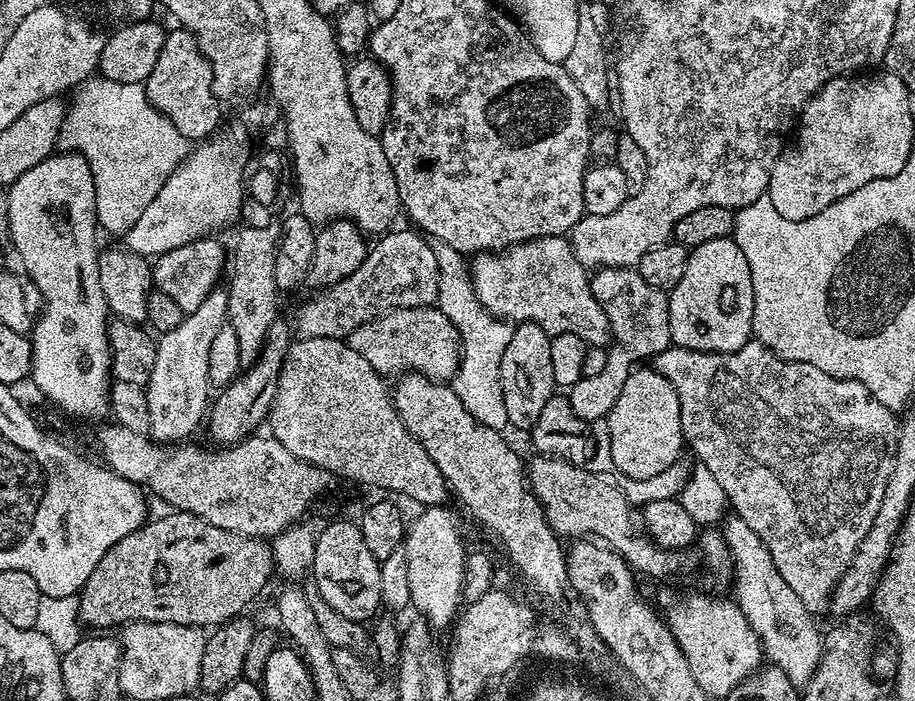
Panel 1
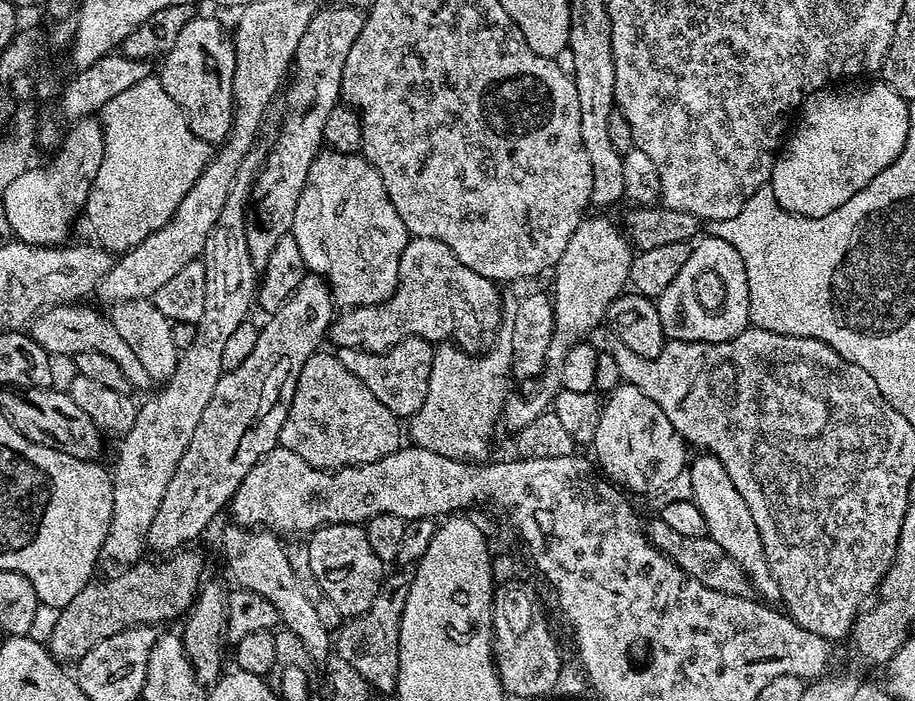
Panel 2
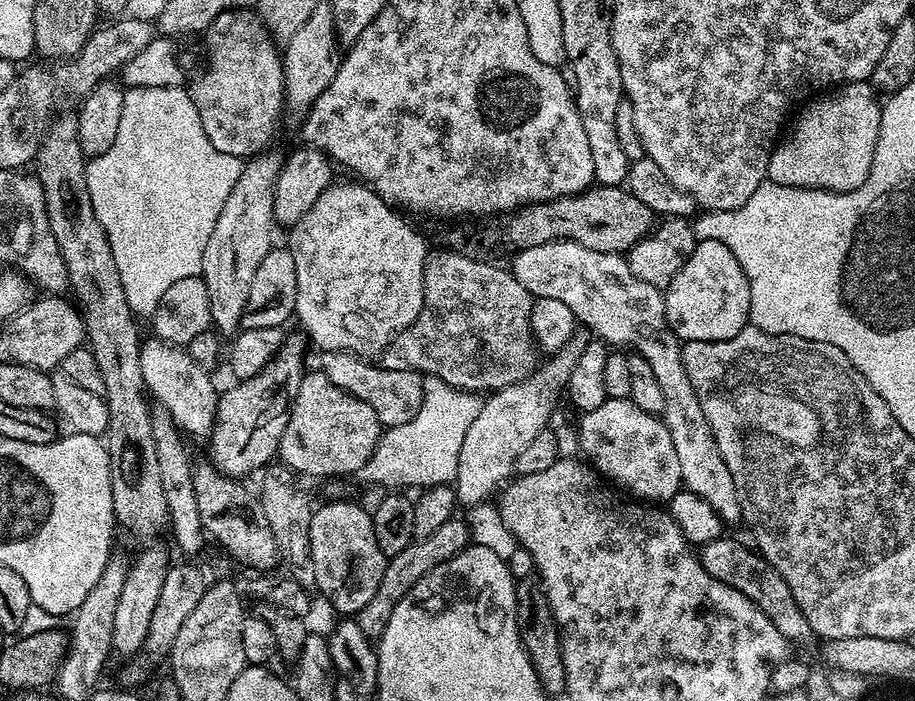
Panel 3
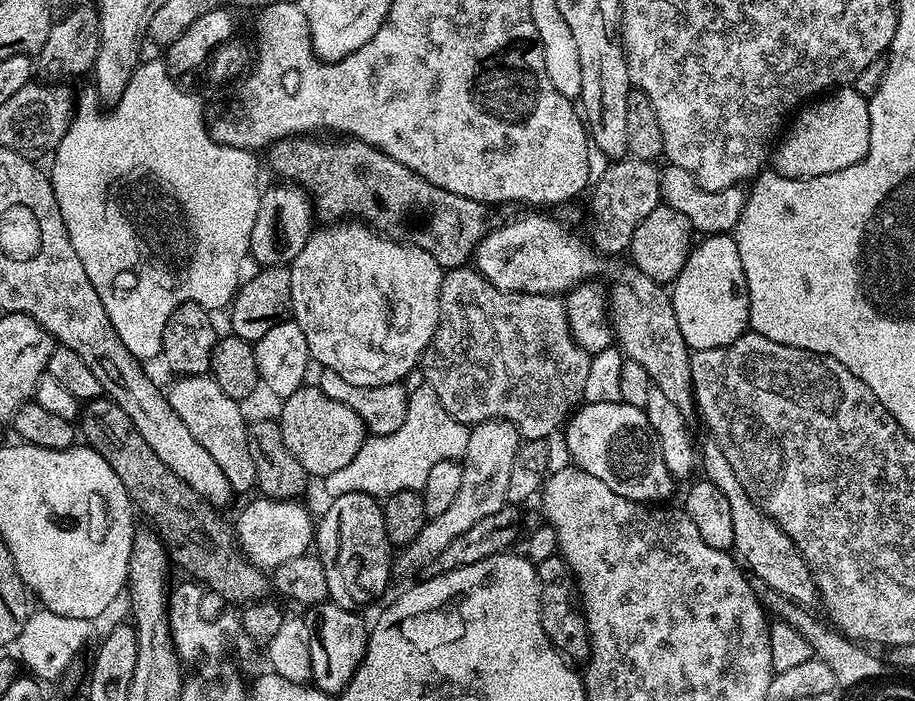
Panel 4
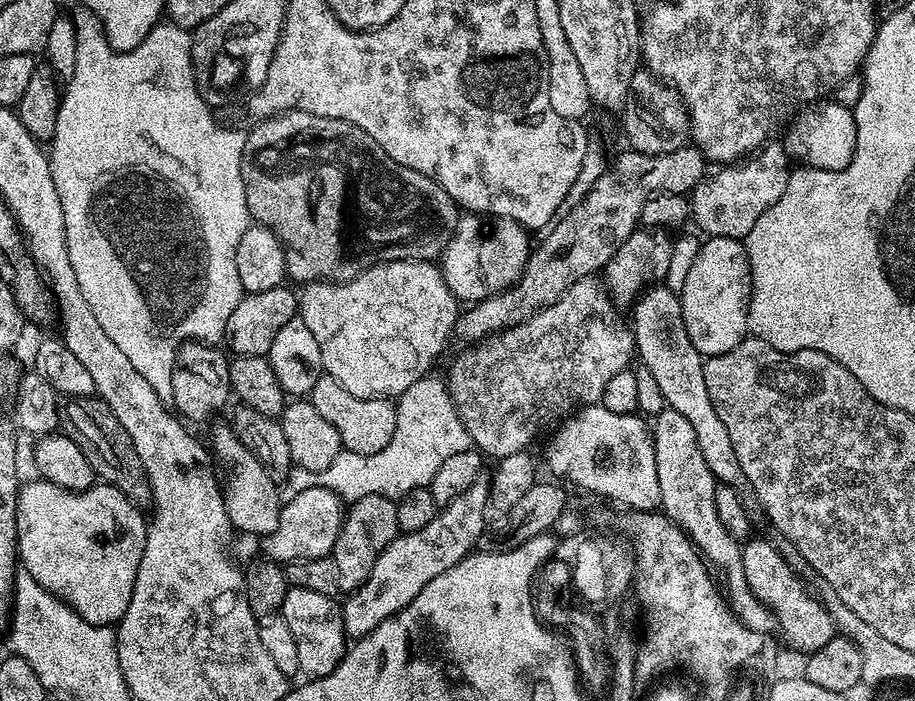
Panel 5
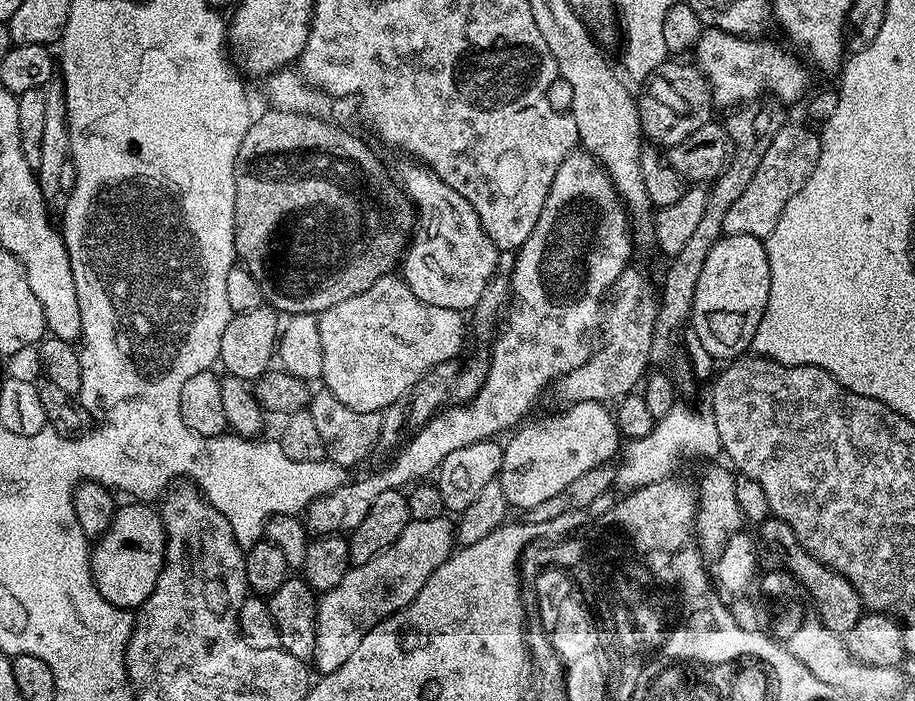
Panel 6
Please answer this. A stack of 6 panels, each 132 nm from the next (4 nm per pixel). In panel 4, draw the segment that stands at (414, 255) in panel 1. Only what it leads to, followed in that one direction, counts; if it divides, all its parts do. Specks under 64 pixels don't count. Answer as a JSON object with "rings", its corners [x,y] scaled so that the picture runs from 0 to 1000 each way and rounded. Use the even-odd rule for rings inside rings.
{"rings":[[[508,379],[505,382],[492,382],[486,387],[483,402],[481,404],[481,452],[474,482],[470,494],[459,509],[458,524],[463,525],[462,546],[479,562],[479,573],[502,605],[519,608],[530,605],[533,599],[554,599],[556,605],[562,606],[564,615],[568,618],[573,628],[592,628],[598,629],[599,621],[611,612],[625,592],[627,583],[637,572],[638,558],[640,556],[640,534],[645,529],[645,516],[647,508],[632,488],[627,488],[625,472],[621,464],[621,449],[616,441],[615,427],[611,421],[589,422],[588,419],[575,419],[574,417],[550,417],[534,404],[519,381]]]}

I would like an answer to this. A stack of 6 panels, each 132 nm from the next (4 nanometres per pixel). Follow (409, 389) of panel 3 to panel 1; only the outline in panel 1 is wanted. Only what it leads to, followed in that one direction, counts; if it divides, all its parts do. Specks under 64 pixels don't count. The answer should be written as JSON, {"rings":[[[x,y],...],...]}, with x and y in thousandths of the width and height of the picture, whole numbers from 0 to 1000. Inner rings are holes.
{"rings":[[[475,437],[430,439],[427,445],[391,465],[391,471],[378,481],[378,489],[391,499],[391,505],[396,505],[396,511],[400,511],[400,516],[404,516],[404,522],[420,539],[457,531],[471,542],[490,545],[503,521],[503,478],[498,462]]]}

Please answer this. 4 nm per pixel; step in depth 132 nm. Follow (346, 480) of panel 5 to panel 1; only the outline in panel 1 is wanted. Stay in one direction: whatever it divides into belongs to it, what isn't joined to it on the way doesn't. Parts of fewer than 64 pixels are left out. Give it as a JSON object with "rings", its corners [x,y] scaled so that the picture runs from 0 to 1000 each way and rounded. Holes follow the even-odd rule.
{"rings":[[[473,341],[471,350],[474,368],[479,374],[479,391],[481,392],[475,438],[481,439],[483,448],[487,448],[487,454],[492,454],[492,459],[498,462],[503,478],[503,521],[498,535],[492,544],[492,551],[501,562],[501,568],[505,568],[505,579],[509,579],[509,585],[514,585],[514,591],[518,591],[518,596],[527,602],[527,608],[536,608],[543,613],[554,612],[556,602],[553,596],[553,573],[549,569],[546,524],[549,522],[549,505],[553,505],[553,494],[560,481],[561,464],[554,456],[545,456],[543,451],[536,448],[536,442],[531,442],[531,437],[527,437],[516,407],[516,389],[508,361],[496,357],[496,351],[487,351],[487,345],[478,341]]]}

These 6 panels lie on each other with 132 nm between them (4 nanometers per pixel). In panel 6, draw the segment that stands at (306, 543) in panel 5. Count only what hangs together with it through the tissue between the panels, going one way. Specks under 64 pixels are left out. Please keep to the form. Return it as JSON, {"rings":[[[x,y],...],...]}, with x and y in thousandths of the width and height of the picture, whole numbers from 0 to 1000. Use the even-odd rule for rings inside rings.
{"rings":[[[639,214],[624,217],[614,231],[614,237],[610,237],[610,248],[605,248],[601,277],[597,277],[597,294],[592,294],[592,305],[588,305],[588,317],[584,317],[579,340],[575,340],[573,350],[563,361],[564,372],[557,377],[557,432],[553,439],[555,458],[548,465],[546,475],[545,468],[541,475],[542,486],[538,496],[536,495],[533,538],[531,545],[527,545],[522,562],[517,571],[495,575],[495,582],[481,582],[477,592],[436,641],[433,658],[422,663],[416,673],[407,673],[399,685],[386,683],[369,693],[369,699],[348,709],[334,726],[337,759],[345,765],[384,762],[391,745],[400,739],[413,705],[422,705],[422,699],[427,696],[440,698],[440,690],[450,693],[456,688],[467,686],[480,673],[487,648],[505,642],[505,636],[514,636],[514,631],[537,628],[545,623],[545,616],[554,618],[563,612],[578,592],[576,588],[585,579],[586,569],[598,553],[600,558],[601,551],[607,549],[613,536],[632,528],[632,522],[646,511],[649,501],[647,472],[655,456],[657,461],[658,435],[666,418],[672,412],[683,382],[687,381],[690,371],[686,369],[691,359],[693,361],[693,350],[689,335],[686,300],[679,288],[669,255],[664,252],[664,244],[647,218]]]}

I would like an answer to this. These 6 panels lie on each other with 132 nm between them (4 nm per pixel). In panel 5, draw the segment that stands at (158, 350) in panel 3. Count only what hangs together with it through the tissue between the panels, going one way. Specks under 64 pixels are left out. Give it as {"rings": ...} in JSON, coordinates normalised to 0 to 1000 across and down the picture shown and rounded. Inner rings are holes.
{"rings":[[[248,603],[237,608],[230,639],[235,655],[239,660],[242,656],[249,666],[249,690],[247,685],[243,700],[247,733],[251,739],[255,755],[259,760],[268,759],[269,763],[281,765],[281,767],[293,765],[299,756],[299,750],[304,750],[308,723],[308,706],[306,708],[305,699],[302,698],[305,696],[303,686],[298,685],[293,672],[284,663],[282,653],[273,648],[273,642],[255,619]]]}

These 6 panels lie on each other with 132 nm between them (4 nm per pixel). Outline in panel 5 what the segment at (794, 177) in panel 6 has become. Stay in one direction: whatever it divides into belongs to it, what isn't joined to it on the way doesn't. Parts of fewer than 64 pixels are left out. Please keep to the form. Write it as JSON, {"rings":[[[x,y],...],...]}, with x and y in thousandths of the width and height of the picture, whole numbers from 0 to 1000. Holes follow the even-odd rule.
{"rings":[[[852,203],[836,205],[834,211],[830,213],[828,220],[814,227],[811,237],[788,238],[779,251],[777,247],[756,270],[754,275],[755,318],[761,318],[769,330],[770,338],[788,337],[812,344],[813,338],[820,334],[820,328],[824,328],[824,317],[828,317],[828,311],[833,311],[833,305],[837,300],[842,300],[846,294],[846,288],[850,288],[850,282],[855,282],[855,275],[859,271],[862,244],[863,224],[857,215],[856,204]]]}

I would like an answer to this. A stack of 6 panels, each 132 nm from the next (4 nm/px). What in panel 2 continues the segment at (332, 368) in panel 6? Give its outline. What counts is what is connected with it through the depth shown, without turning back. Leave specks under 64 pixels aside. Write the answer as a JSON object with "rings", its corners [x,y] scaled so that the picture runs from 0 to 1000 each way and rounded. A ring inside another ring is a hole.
{"rings":[[[362,214],[345,221],[339,248],[334,248],[334,265],[330,265],[326,295],[321,298],[317,334],[326,345],[326,357],[330,357],[333,384],[354,397],[363,414],[364,429],[376,442],[426,427],[435,402],[437,369],[448,341],[439,311],[435,311],[435,300],[431,300],[431,288],[422,277],[422,265],[417,265],[413,243],[397,221]]]}

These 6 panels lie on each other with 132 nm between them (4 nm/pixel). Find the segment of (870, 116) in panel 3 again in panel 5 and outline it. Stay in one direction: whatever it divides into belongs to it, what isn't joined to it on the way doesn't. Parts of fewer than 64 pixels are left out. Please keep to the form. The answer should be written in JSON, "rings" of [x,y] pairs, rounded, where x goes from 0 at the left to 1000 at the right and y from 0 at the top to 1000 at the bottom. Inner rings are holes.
{"rings":[[[897,140],[878,150],[864,167],[856,194],[857,215],[871,235],[920,243],[931,228],[936,213],[936,167],[932,155],[918,150],[913,141]]]}

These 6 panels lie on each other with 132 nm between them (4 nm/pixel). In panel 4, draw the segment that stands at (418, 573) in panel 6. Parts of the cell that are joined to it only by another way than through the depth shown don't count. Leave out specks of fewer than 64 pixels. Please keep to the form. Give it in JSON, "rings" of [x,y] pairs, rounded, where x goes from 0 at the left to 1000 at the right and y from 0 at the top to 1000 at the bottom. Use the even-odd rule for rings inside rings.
{"rings":[[[533,599],[530,605],[519,606],[511,618],[511,629],[509,631],[509,642],[505,652],[507,669],[505,670],[505,695],[501,698],[501,705],[496,710],[496,718],[490,723],[487,733],[479,733],[471,738],[468,746],[457,762],[457,767],[452,767],[452,773],[448,773],[432,795],[431,810],[434,817],[450,816],[454,810],[459,813],[467,812],[474,796],[479,796],[479,790],[483,790],[483,785],[487,785],[487,779],[492,779],[492,773],[496,773],[496,767],[501,767],[501,762],[506,762],[508,756],[514,756],[514,750],[518,750],[518,745],[527,745],[527,739],[536,739],[536,733],[544,733],[544,728],[549,728],[554,719],[553,693],[557,689],[557,669],[562,660],[562,648],[566,648],[570,632],[570,623],[564,615],[562,606],[556,605],[554,599]]]}

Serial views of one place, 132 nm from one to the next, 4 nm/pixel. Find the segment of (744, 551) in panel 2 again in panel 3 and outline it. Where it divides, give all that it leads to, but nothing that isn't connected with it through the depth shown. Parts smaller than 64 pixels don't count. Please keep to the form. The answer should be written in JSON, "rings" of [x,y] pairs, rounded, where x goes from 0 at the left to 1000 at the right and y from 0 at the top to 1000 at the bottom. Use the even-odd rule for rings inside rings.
{"rings":[[[602,342],[592,351],[579,351],[575,357],[563,361],[558,367],[557,387],[583,425],[610,425],[610,431],[619,431],[630,449],[635,464],[640,462],[647,476],[669,494],[687,491],[694,506],[702,508],[710,516],[710,528],[715,528],[715,539],[719,539],[719,552],[723,555],[723,568],[728,568],[728,579],[723,589],[726,606],[732,613],[732,625],[737,631],[737,642],[741,648],[741,665],[745,665],[746,695],[753,702],[772,710],[780,728],[791,740],[792,749],[809,748],[813,729],[807,710],[807,693],[802,693],[802,676],[793,665],[789,648],[785,642],[785,631],[780,625],[780,613],[776,613],[776,602],[772,596],[772,585],[767,585],[767,573],[758,556],[758,545],[752,538],[748,521],[748,498],[745,488],[730,464],[726,417],[710,408],[710,402],[702,402],[690,388],[685,369],[677,359],[655,359],[645,357],[626,342]]]}

